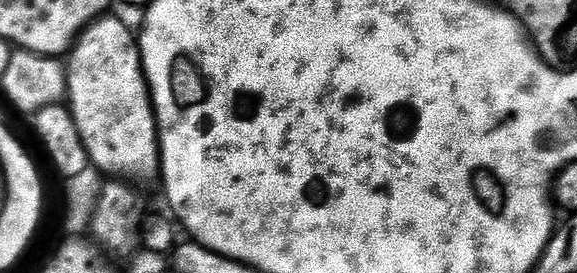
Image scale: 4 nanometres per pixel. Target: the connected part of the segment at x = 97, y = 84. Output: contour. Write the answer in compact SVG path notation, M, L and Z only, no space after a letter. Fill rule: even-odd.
M110 18L94 20L69 52L70 65L65 68L68 106L95 168L98 166L102 171L157 168L158 121L154 117L150 84L142 70L142 48L135 32L133 35L120 20Z

